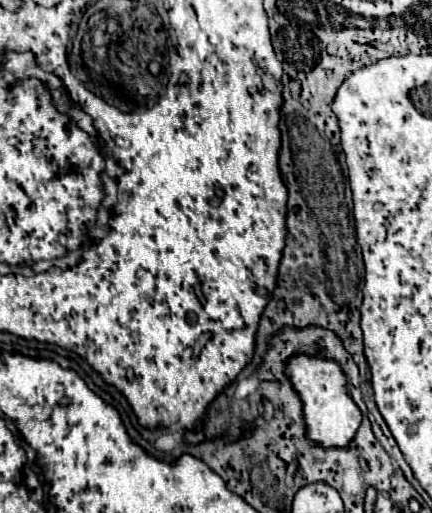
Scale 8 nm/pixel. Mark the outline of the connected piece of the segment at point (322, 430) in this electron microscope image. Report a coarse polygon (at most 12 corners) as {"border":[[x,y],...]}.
{"border":[[294,354],[284,368],[306,438],[348,450],[362,414],[336,360]]}

